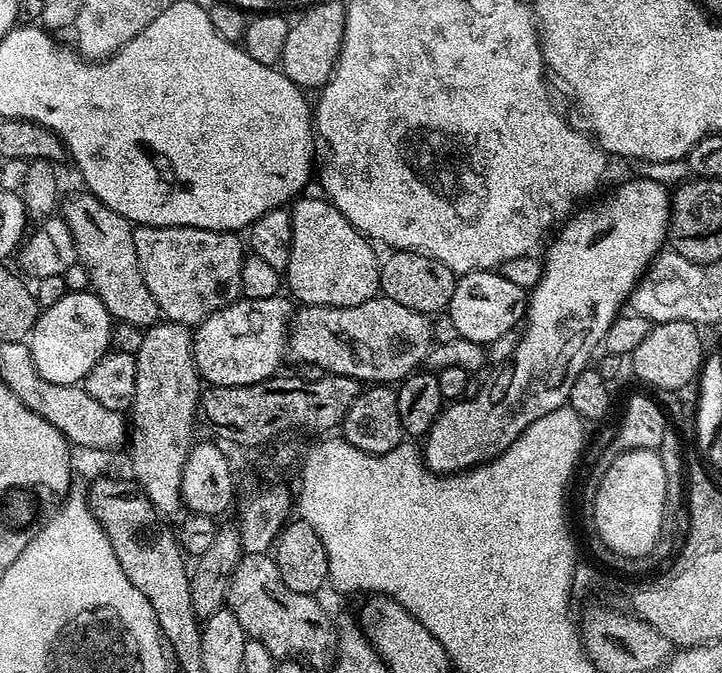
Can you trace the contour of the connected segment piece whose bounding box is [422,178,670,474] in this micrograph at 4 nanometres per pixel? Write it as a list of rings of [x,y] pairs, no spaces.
[[[643,178],[628,180],[625,184],[618,185],[616,192],[610,193],[605,200],[600,200],[597,204],[590,205],[589,208],[582,208],[583,207],[573,211],[572,215],[567,217],[567,219],[559,225],[559,228],[561,227],[560,233],[553,238],[552,245],[548,248],[548,253],[542,256],[540,281],[536,284],[535,288],[531,289],[530,295],[528,296],[526,319],[523,321],[520,341],[512,355],[510,367],[501,367],[499,371],[497,371],[500,373],[498,373],[489,384],[481,386],[480,393],[478,393],[476,397],[473,395],[471,398],[449,403],[447,407],[441,411],[440,416],[434,422],[434,426],[429,430],[428,435],[423,437],[422,444],[424,444],[424,448],[422,447],[422,459],[429,472],[455,474],[457,472],[467,472],[470,468],[479,468],[481,464],[487,464],[489,460],[495,460],[497,456],[501,456],[535,420],[542,418],[546,414],[550,414],[554,410],[565,407],[568,403],[570,386],[574,386],[574,378],[578,378],[578,374],[582,374],[589,367],[588,359],[591,358],[592,351],[594,351],[595,348],[599,349],[601,345],[603,345],[606,330],[610,330],[610,326],[616,320],[616,317],[621,315],[622,309],[625,307],[630,295],[632,295],[637,281],[645,275],[646,269],[652,261],[656,259],[658,253],[665,247],[666,241],[669,239],[670,192],[665,185],[654,182],[653,180]]]

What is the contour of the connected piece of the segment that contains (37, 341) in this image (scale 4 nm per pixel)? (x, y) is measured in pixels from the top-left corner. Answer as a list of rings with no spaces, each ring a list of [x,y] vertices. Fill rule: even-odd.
[[[69,292],[54,302],[54,306],[43,309],[31,328],[32,361],[38,374],[51,384],[80,384],[84,376],[90,374],[94,362],[109,351],[112,327],[112,316],[95,292]]]

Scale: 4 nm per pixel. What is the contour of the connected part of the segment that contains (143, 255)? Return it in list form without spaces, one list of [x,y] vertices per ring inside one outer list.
[[[149,224],[133,227],[132,233],[134,250],[138,250],[138,266],[142,270],[142,278],[150,294],[154,294],[154,302],[158,302],[160,315],[164,320],[195,326],[201,324],[210,314],[241,299],[242,262],[246,248],[237,233],[205,228],[155,228]]]

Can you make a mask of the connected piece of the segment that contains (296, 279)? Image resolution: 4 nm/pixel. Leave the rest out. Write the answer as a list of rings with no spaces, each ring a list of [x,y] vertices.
[[[319,195],[297,199],[291,205],[292,213],[292,245],[290,246],[290,262],[286,269],[286,288],[293,292],[301,305],[326,306],[327,308],[345,308],[358,306],[380,292],[380,265],[381,257],[376,257],[373,241],[350,223],[338,211],[331,200]]]

